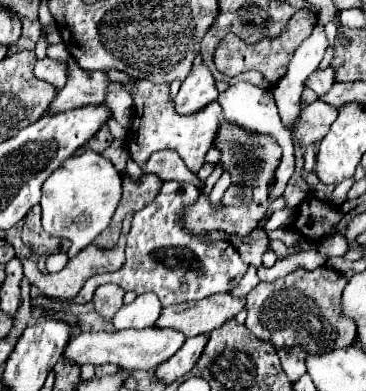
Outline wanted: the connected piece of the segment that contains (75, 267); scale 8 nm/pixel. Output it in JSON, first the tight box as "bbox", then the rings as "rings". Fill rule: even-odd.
{"bbox":[21,214,133,300],"rings":[[[127,214],[127,216],[125,216],[125,220],[123,220],[123,230],[121,230],[121,238],[119,238],[119,242],[117,242],[113,248],[103,250],[103,248],[97,248],[95,244],[89,244],[87,248],[83,248],[83,252],[79,252],[75,258],[71,258],[71,260],[67,262],[67,266],[65,266],[61,272],[57,272],[57,274],[41,274],[41,272],[37,270],[37,266],[35,266],[33,260],[21,258],[25,276],[29,278],[31,284],[35,284],[43,294],[47,294],[47,296],[51,296],[51,298],[61,298],[61,300],[71,300],[71,298],[75,298],[75,296],[79,294],[79,290],[83,288],[83,284],[85,284],[87,278],[91,278],[91,276],[95,276],[95,274],[103,274],[103,272],[115,272],[115,270],[119,270],[119,268],[125,264],[126,238],[127,232],[129,232],[129,228],[131,228],[131,216],[133,216],[133,214]]]}

